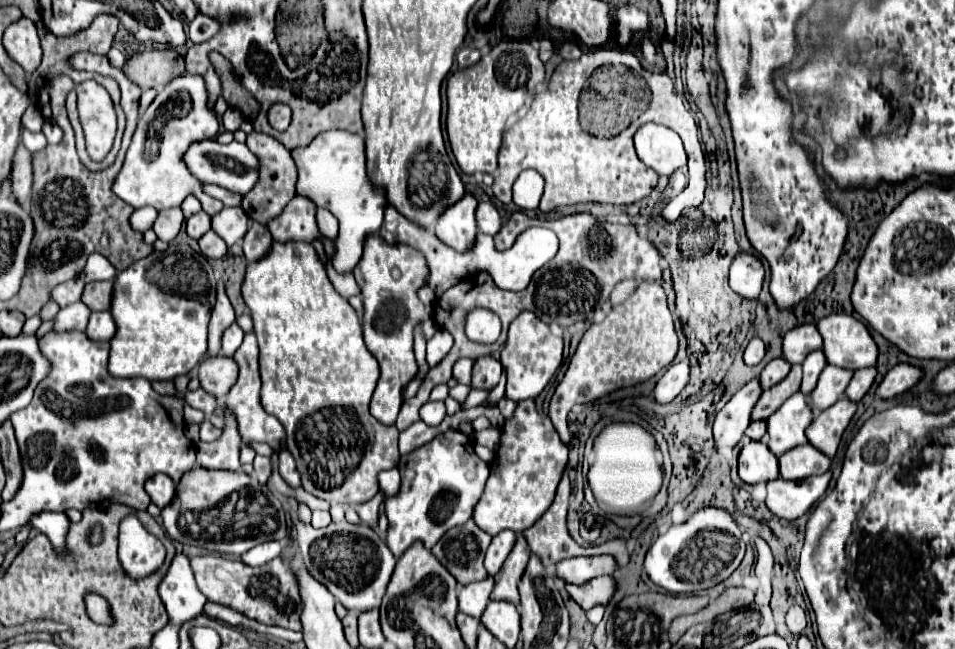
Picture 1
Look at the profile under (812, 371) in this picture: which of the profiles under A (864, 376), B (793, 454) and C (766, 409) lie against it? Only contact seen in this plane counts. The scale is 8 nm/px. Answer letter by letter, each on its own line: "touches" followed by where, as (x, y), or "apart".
A: apart
B: apart
C: touches (801, 376)

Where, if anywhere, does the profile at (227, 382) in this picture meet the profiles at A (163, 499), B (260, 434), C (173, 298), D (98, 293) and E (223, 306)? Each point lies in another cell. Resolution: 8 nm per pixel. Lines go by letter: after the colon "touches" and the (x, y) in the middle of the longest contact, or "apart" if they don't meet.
A: apart
B: touches (236, 379)
C: touches (200, 361)
D: apart
E: touches (213, 355)

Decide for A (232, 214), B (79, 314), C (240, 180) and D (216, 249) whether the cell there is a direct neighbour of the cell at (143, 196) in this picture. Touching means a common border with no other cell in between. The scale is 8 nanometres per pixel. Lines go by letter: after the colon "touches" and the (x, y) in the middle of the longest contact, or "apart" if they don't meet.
A: touches (218, 211)
B: apart
C: touches (184, 161)
D: apart

